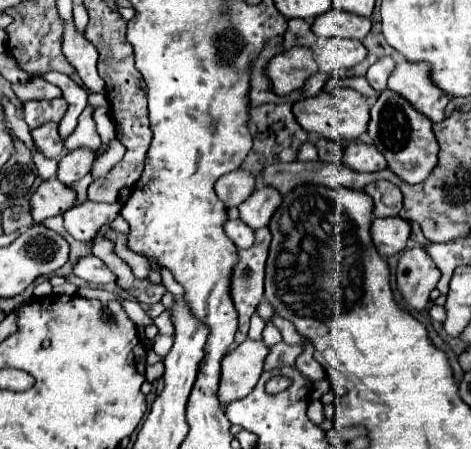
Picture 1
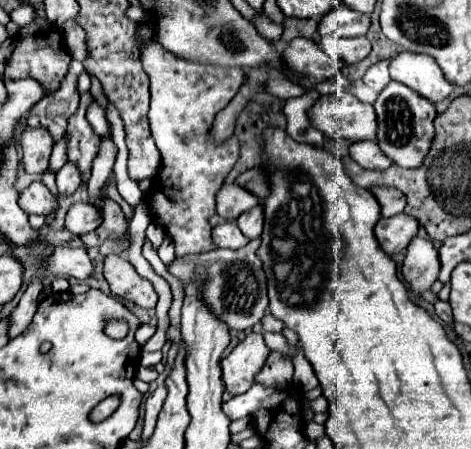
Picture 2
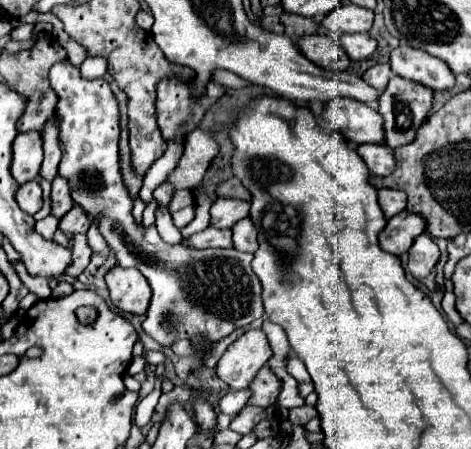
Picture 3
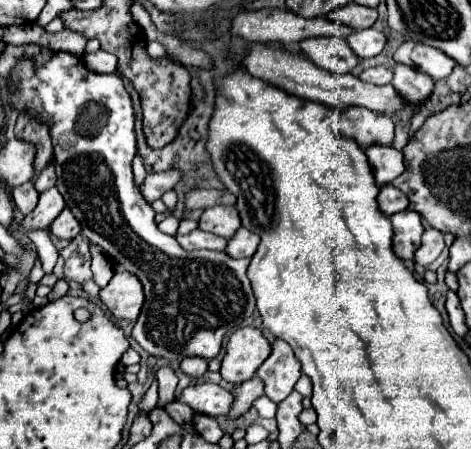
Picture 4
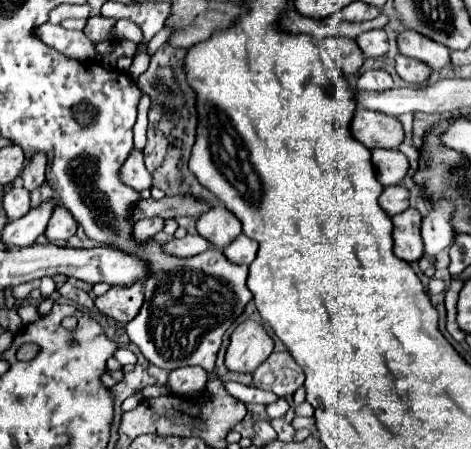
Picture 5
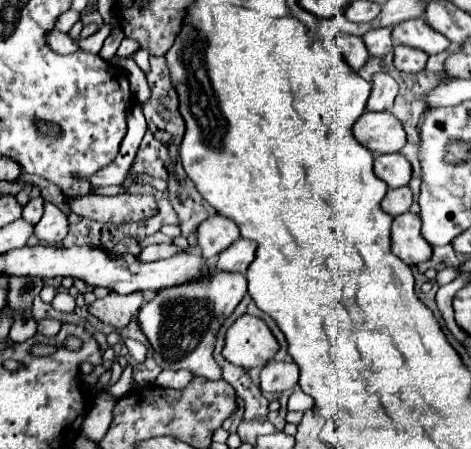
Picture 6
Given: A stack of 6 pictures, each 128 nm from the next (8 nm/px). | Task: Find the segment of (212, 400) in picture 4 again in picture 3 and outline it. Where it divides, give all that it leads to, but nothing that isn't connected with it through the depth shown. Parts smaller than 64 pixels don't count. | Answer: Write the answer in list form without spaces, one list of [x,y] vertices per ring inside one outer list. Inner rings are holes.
[[[244,388],[244,390],[230,390],[228,394],[224,394],[224,396],[218,400],[218,410],[220,410],[222,414],[236,416],[236,414],[246,406],[248,396],[250,396],[248,388]]]

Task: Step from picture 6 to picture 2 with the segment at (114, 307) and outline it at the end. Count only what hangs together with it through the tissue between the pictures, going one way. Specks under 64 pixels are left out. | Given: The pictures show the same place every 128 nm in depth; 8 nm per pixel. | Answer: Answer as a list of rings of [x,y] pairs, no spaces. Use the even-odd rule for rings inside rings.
[[[106,256],[104,278],[108,280],[114,296],[130,300],[140,308],[154,308],[158,302],[158,294],[152,288],[152,282],[142,278],[136,268],[122,256]]]

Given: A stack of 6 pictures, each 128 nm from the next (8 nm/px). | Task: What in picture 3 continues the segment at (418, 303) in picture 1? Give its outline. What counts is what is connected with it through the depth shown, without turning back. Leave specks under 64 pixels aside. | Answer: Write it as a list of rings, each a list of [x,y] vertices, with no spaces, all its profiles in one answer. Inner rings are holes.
[[[420,234],[420,236],[416,238],[416,242],[412,244],[408,256],[410,256],[408,272],[410,272],[414,278],[422,280],[422,278],[426,278],[426,276],[432,272],[434,264],[436,264],[438,258],[440,258],[440,250],[438,250],[438,246],[436,246],[436,242],[434,242],[432,236]]]

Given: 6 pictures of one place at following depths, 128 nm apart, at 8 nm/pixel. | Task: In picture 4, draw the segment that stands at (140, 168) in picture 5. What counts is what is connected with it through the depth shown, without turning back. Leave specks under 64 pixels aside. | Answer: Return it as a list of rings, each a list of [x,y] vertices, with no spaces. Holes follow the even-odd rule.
[[[168,170],[168,172],[160,172],[160,174],[146,174],[146,180],[140,186],[140,192],[148,202],[154,202],[164,192],[172,190],[176,182],[180,182],[178,170]]]

